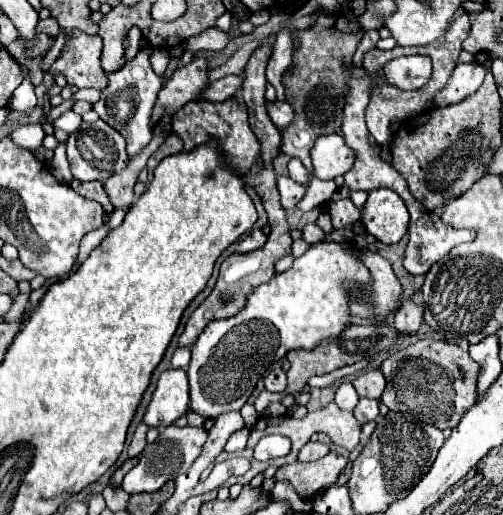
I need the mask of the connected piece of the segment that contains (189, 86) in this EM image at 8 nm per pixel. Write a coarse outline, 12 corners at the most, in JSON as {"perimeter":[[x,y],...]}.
{"perimeter":[[195,58],[175,70],[157,96],[151,126],[159,110],[179,110],[199,100],[207,84],[207,64]]}

